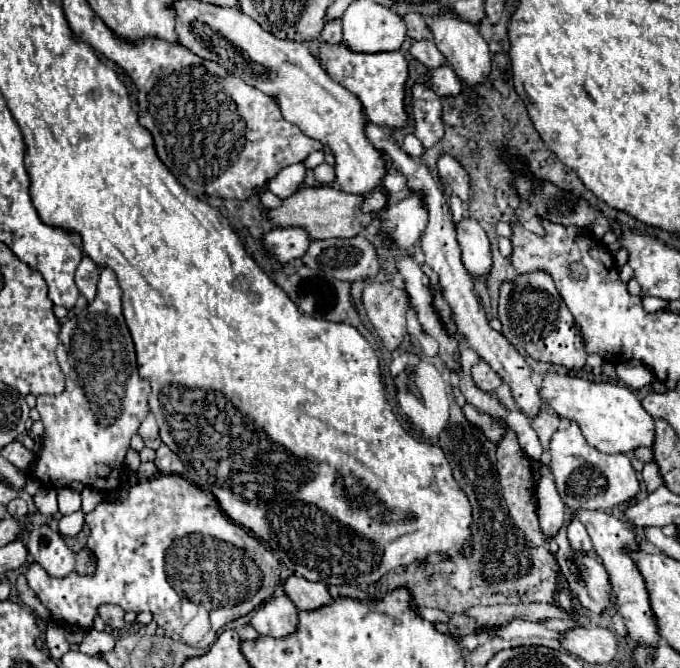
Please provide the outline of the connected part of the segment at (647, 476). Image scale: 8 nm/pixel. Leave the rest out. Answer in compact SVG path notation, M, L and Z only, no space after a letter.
M651 461L651 463L645 463L645 467L643 467L643 481L647 483L647 489L649 491L655 491L655 487L659 487L661 483L663 483L663 477L661 477L661 473L659 473L659 467L655 465L655 461Z

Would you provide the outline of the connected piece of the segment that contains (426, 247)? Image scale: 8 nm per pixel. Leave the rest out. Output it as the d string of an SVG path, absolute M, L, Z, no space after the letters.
M367 121L367 127L365 127L365 133L367 133L367 139L369 143L381 151L385 155L385 159L395 167L399 169L399 173L405 175L407 179L407 187L411 189L411 193L419 195L427 213L429 213L429 221L427 221L427 227L425 231L421 233L421 251L425 253L425 261L427 265L435 271L437 279L439 279L439 285L443 289L443 295L447 299L447 303L451 305L453 309L453 321L459 329L459 333L465 337L467 345L477 351L477 355L489 363L497 375L511 387L513 391L513 399L517 403L517 407L533 417L539 409L541 409L541 401L539 401L539 391L537 391L537 385L535 381L531 379L531 371L529 371L529 365L525 361L525 357L497 331L493 331L489 327L489 321L485 317L485 311L479 303L479 297L475 295L475 289L473 289L473 277L469 275L469 271L465 269L465 265L461 263L461 251L459 251L459 243L455 239L455 223L451 221L451 215L449 215L449 205L447 205L447 199L445 199L445 193L441 189L441 185L431 177L429 169L421 163L417 163L413 157L409 157L399 145L397 141L391 137L391 133L385 129L381 129L379 125L375 123L369 123Z

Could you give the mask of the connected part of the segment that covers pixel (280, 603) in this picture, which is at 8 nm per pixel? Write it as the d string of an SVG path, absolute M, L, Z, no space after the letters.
M271 597L263 607L253 613L251 625L259 631L259 635L267 637L289 637L297 631L299 611L291 605L289 597Z

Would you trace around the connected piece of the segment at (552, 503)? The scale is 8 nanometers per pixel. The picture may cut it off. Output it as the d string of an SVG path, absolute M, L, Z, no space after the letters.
M541 461L539 467L539 483L537 483L537 497L539 497L539 523L543 533L553 537L565 521L565 509L559 499L559 493L553 483L553 475L549 473L549 465Z

